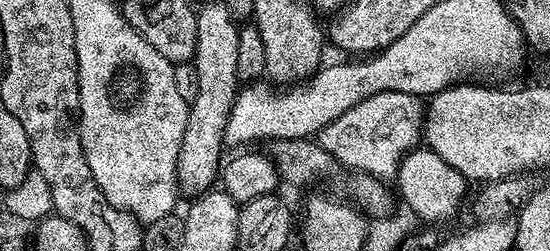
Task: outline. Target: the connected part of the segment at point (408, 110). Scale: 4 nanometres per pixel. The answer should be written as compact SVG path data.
M382 91L366 95L351 109L341 113L317 136L320 147L331 154L336 164L344 163L355 173L391 181L396 178L399 163L408 151L414 151L423 134L424 104L420 96L400 91Z

